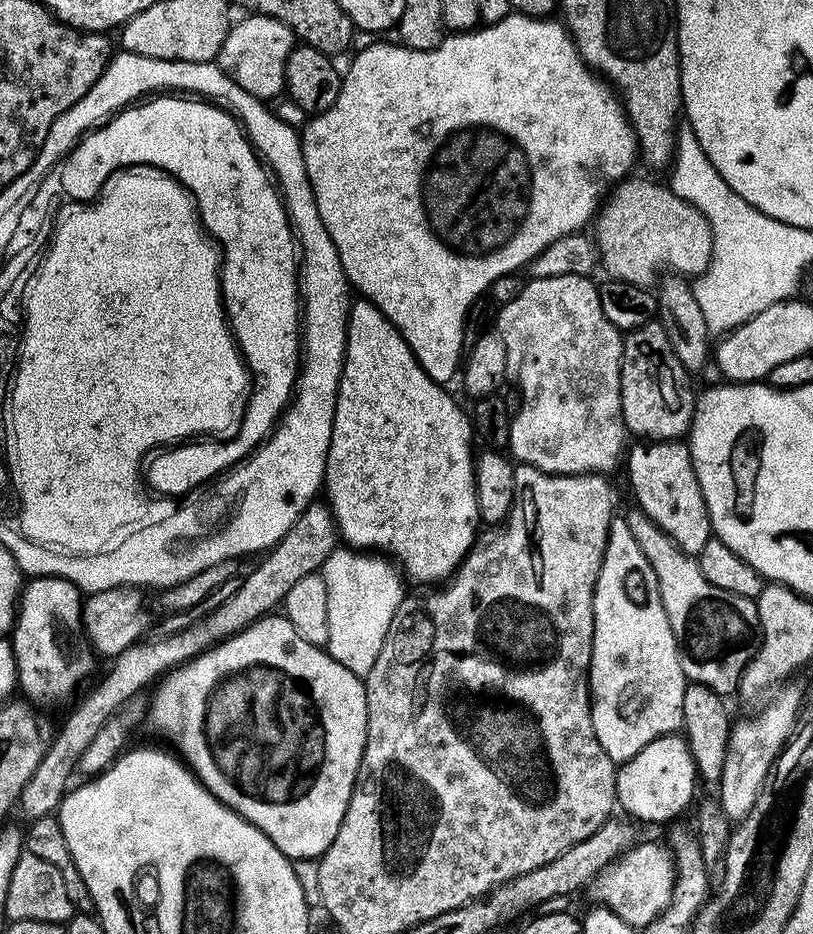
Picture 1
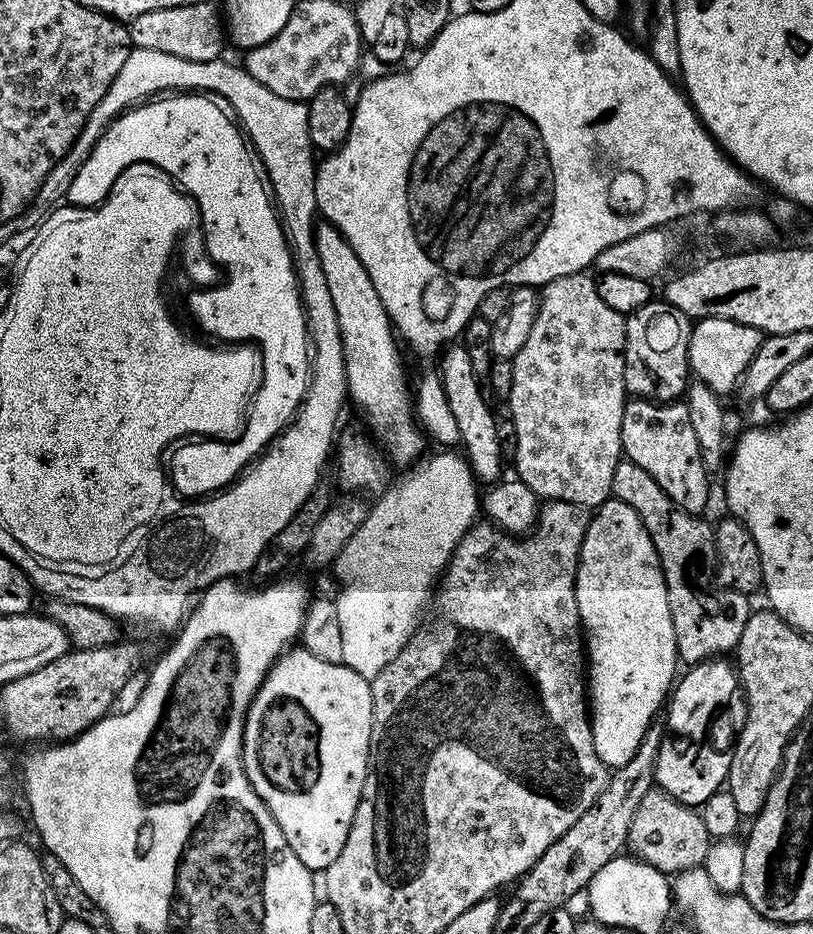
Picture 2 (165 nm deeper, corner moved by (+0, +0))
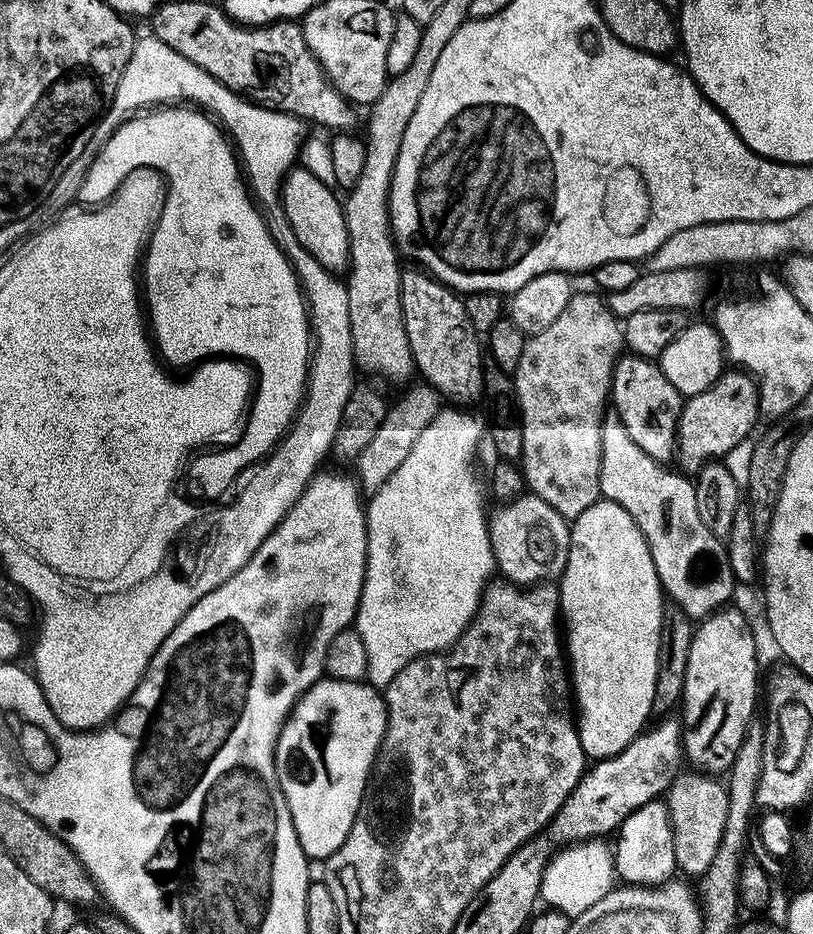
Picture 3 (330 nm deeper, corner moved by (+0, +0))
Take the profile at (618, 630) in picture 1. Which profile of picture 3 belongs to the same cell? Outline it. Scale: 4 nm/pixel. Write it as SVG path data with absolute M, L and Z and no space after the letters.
M599 499L584 510L576 520L571 523L570 546L568 547L567 564L559 579L560 608L562 628L566 633L566 656L570 661L570 684L574 689L574 704L578 709L576 728L580 731L580 741L585 757L593 761L604 760L607 756L618 754L630 746L633 738L640 735L649 723L648 716L653 715L652 703L654 702L654 678L658 678L658 650L660 649L660 635L662 634L662 618L666 607L664 589L660 587L657 568L654 566L653 555L650 554L649 544L646 543L641 528L634 522L634 518L616 502Z

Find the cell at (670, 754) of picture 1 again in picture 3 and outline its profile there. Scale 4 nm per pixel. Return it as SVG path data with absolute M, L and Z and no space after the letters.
M725 606L695 625L690 642L690 658L686 662L682 697L684 755L693 769L704 774L724 774L734 762L738 746L742 746L742 738L754 719L752 711L756 708L756 664L758 657L754 654L754 640L746 619L733 606Z

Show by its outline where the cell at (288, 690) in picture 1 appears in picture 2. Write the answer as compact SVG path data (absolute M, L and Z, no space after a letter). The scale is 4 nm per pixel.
M303 646L281 652L244 715L246 778L270 814L274 814L274 822L278 822L290 850L314 874L323 873L342 854L342 846L346 846L346 834L350 834L368 777L371 729L371 683L345 664L314 658Z

